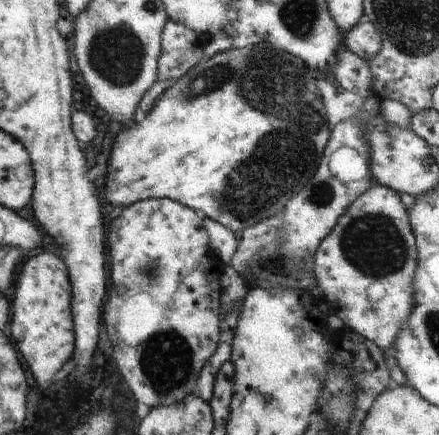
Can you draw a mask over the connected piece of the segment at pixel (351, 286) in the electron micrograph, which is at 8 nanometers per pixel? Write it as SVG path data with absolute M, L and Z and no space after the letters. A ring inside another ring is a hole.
M374 183L346 209L336 227L320 242L314 263L316 286L332 305L332 313L342 319L345 328L372 341L382 353L390 352L414 307L412 283L418 265L415 235L400 194ZM372 283L382 283L386 289L378 303L370 303L366 297L366 289Z

